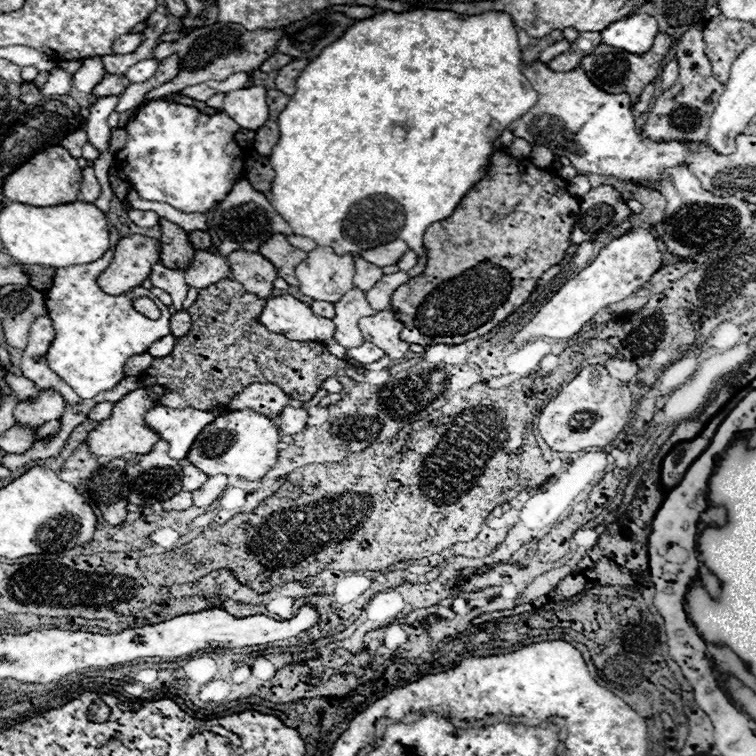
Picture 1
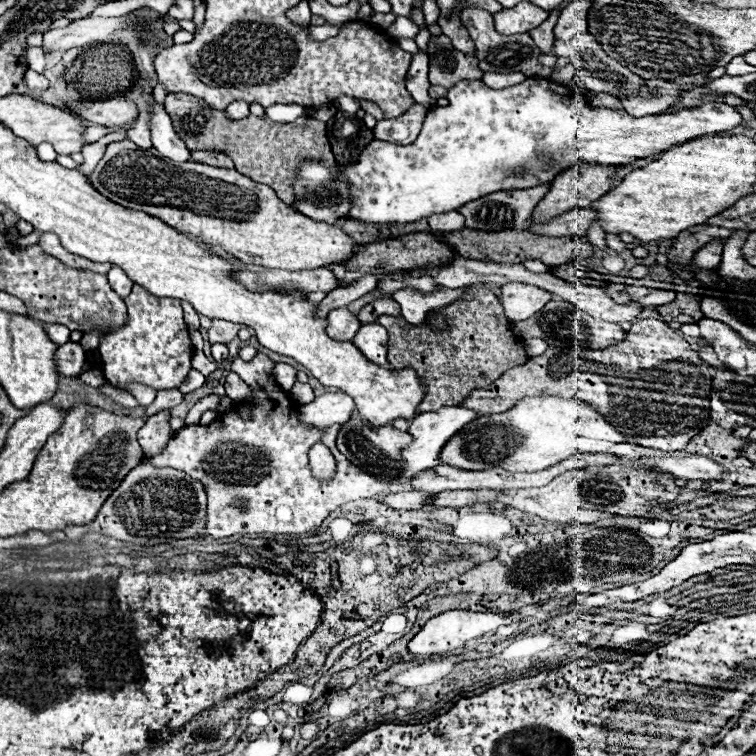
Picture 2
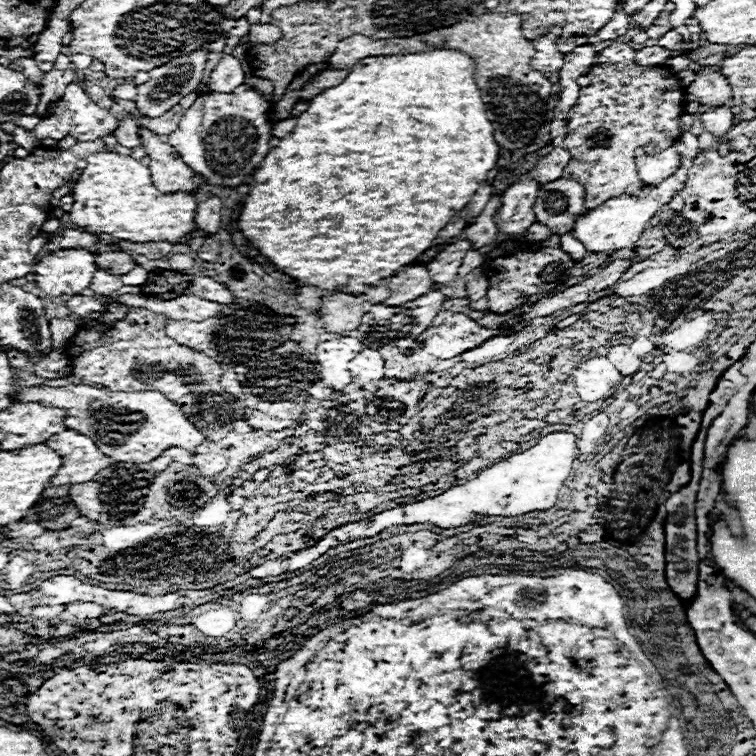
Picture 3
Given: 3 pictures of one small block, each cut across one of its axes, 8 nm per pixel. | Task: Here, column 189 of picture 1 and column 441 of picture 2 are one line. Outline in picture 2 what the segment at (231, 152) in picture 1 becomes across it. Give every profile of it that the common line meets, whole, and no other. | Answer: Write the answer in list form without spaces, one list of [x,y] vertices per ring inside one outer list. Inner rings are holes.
[[[528,78],[522,84],[502,90],[492,90],[482,80],[462,80],[462,84],[448,90],[446,98],[448,106],[434,106],[428,110],[422,132],[412,144],[400,146],[384,140],[372,140],[362,150],[358,162],[334,172],[334,176],[344,178],[350,188],[352,208],[346,218],[366,224],[416,222],[432,214],[458,210],[460,206],[492,192],[532,188],[552,182],[560,170],[576,164],[622,166],[636,158],[660,154],[686,140],[734,130],[742,124],[742,116],[732,106],[722,102],[708,102],[700,108],[686,108],[672,114],[634,118],[624,110],[616,112],[608,108],[592,108],[588,100],[574,94],[572,88],[544,78]]]

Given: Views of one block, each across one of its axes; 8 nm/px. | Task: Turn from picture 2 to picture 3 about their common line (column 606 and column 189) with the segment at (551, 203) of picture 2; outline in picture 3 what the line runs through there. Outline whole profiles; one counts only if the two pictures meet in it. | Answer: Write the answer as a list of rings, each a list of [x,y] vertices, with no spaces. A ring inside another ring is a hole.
[[[140,128],[142,146],[148,154],[148,168],[152,172],[154,186],[160,192],[194,192],[196,186],[192,182],[194,170],[182,162],[180,154],[166,142],[160,140],[158,134],[150,132],[148,128]]]

